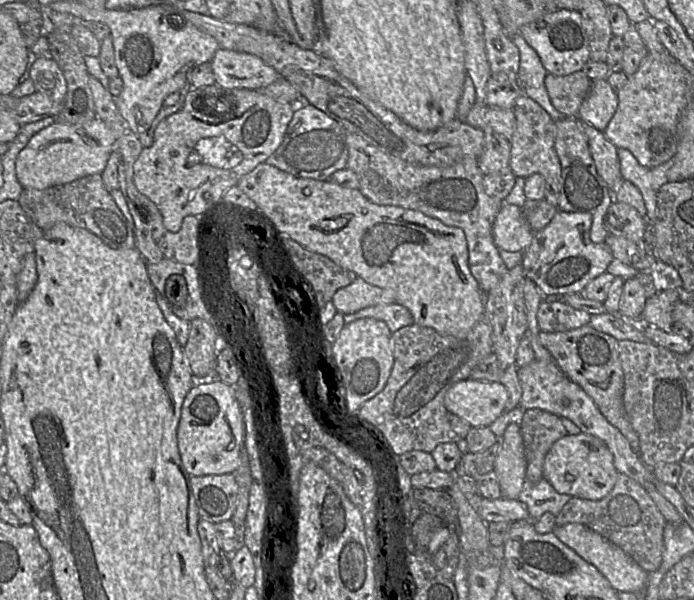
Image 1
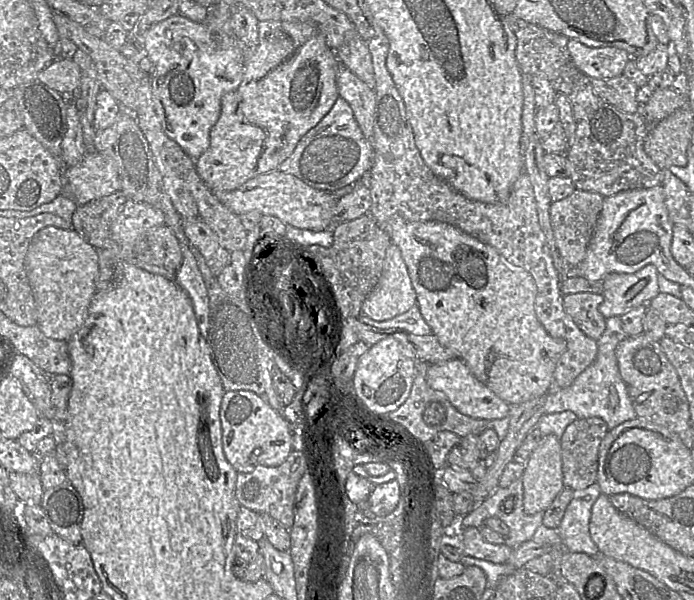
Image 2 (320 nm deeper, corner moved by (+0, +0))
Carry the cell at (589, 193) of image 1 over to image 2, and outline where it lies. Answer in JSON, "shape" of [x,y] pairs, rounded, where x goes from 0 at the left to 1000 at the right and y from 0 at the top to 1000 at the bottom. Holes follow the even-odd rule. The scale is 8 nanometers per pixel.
{"shape":[[[738,22],[731,25],[731,32],[745,63],[744,100],[752,122],[787,128],[798,150],[813,157],[823,172],[830,215],[826,238],[816,253],[816,280],[830,317],[859,320],[872,330],[905,317],[952,308],[960,282],[951,280],[929,253],[928,240],[935,210],[925,190],[893,185],[856,157],[852,130],[840,123],[823,100],[817,82],[818,62],[762,38]]]}

